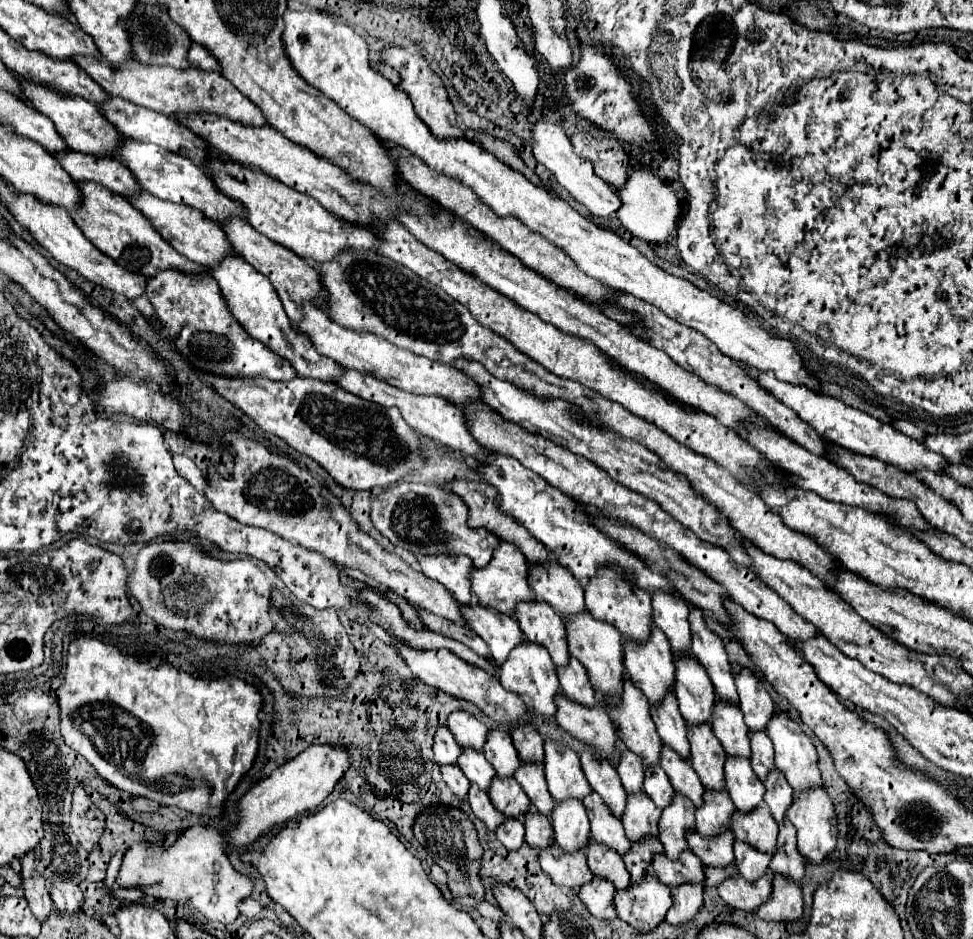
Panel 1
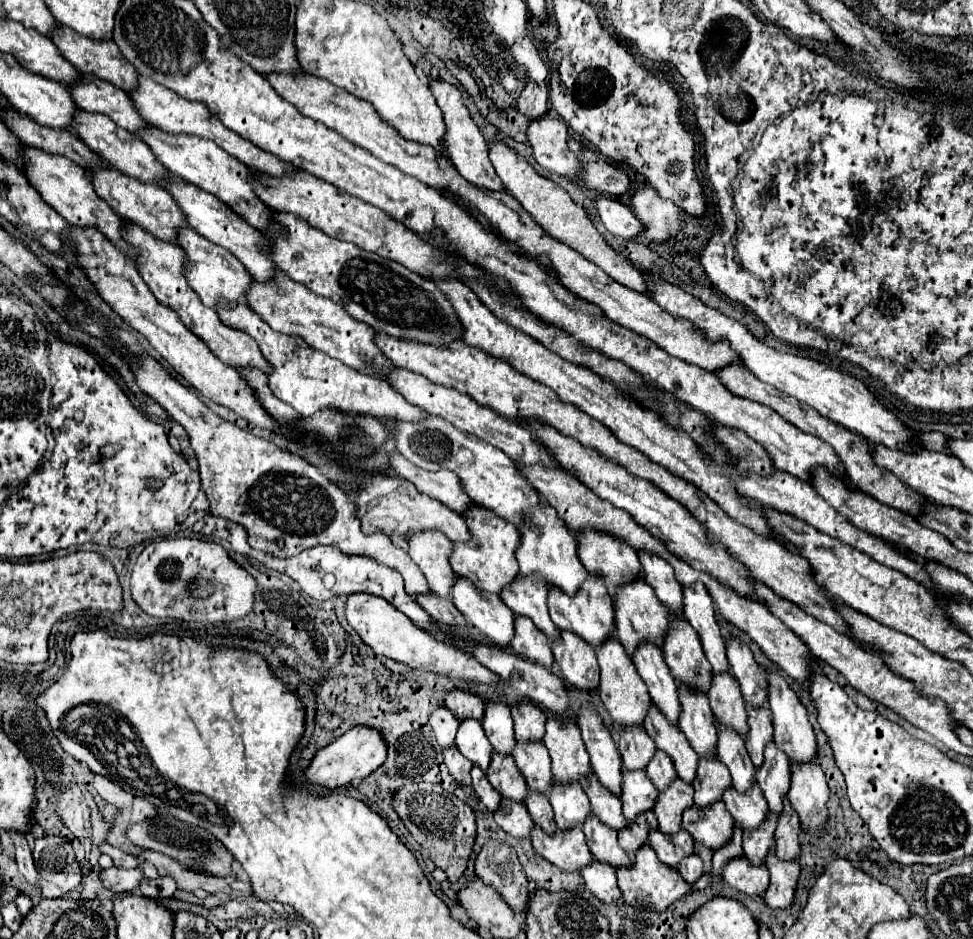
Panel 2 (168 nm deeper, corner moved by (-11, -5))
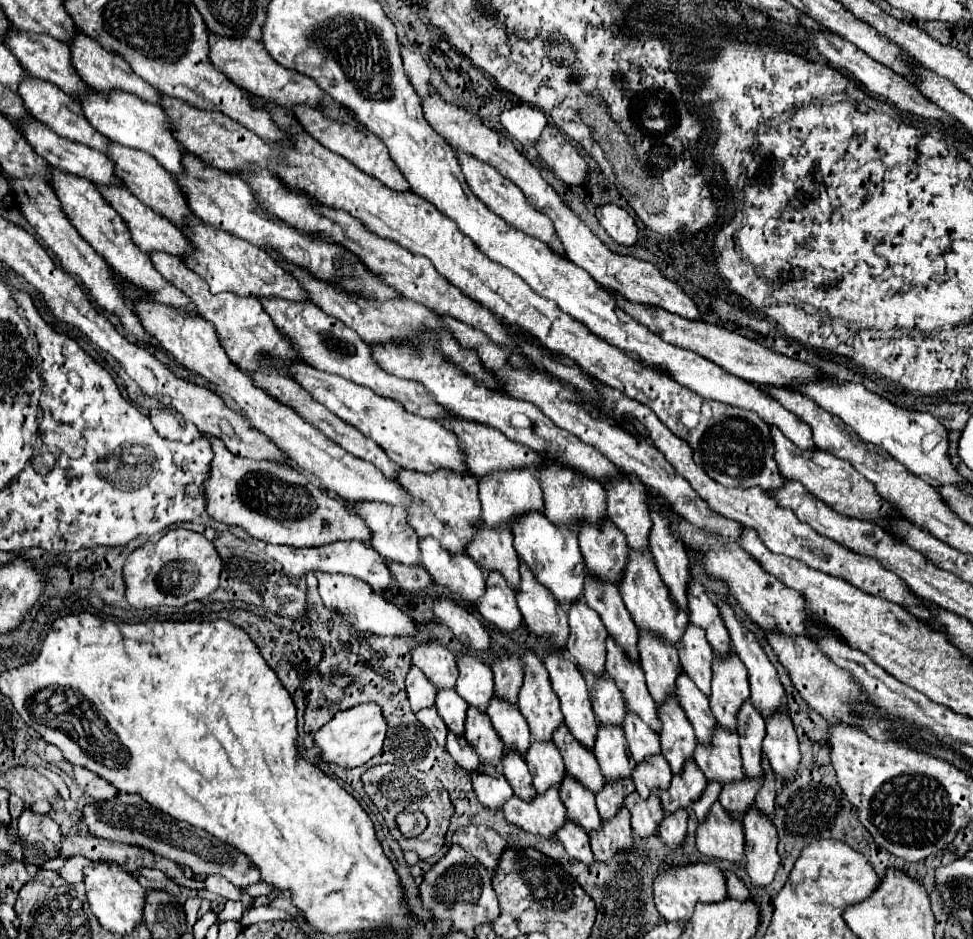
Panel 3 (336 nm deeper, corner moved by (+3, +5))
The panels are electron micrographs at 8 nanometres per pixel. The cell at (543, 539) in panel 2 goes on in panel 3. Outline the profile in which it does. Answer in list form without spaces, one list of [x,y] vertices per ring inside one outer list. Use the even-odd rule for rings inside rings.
[[[516,469],[514,473],[488,473],[486,477],[480,477],[478,497],[482,501],[482,519],[488,523],[488,527],[494,527],[494,523],[510,523],[512,517],[520,517],[532,509],[544,511],[542,489],[530,469]]]

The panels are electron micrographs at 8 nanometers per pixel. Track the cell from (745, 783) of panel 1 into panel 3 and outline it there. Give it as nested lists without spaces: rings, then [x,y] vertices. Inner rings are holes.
[[[682,673],[682,677],[678,677],[678,701],[680,701],[680,707],[684,709],[688,721],[692,723],[696,737],[700,741],[710,741],[716,721],[710,713],[708,697],[684,673]]]

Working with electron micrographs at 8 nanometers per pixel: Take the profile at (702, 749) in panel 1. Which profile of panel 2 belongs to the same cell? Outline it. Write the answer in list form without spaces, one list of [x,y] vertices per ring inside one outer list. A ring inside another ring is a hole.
[[[680,689],[680,731],[700,757],[716,759],[716,725],[706,695]]]

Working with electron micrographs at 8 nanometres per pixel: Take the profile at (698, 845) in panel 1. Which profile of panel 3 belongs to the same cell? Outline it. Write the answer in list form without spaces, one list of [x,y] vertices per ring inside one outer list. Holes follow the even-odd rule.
[[[692,761],[682,773],[678,773],[678,777],[672,777],[668,789],[658,791],[658,797],[666,811],[676,811],[680,807],[690,807],[702,795],[704,787],[706,777],[702,777],[698,765]]]

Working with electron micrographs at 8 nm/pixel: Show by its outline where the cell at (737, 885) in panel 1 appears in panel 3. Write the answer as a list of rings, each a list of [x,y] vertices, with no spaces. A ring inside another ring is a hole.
[[[718,805],[710,807],[710,813],[696,829],[696,847],[702,855],[728,859],[732,863],[744,857],[744,829],[742,821],[734,821],[730,813]]]

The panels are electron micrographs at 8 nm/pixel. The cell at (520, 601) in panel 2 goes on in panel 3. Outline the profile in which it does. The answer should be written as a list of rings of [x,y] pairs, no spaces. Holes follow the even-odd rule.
[[[482,521],[478,537],[466,545],[466,553],[484,569],[500,571],[512,589],[518,587],[518,555],[512,547],[512,533],[508,529],[490,529]]]

